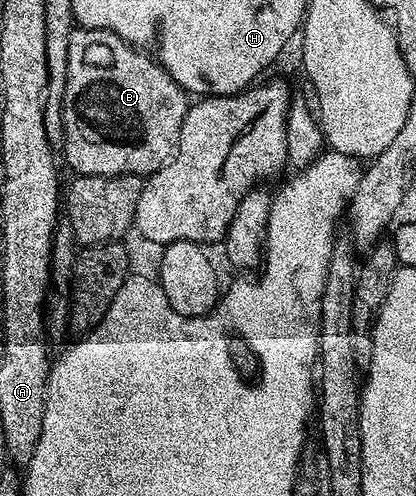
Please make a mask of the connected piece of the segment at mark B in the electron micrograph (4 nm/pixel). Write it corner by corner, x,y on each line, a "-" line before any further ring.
76,26
75,32
69,37
69,65
67,66
67,80
65,81
65,93
63,94
63,141
61,155
67,158
67,163
72,167
75,175
137,175
146,177
171,162
175,148
179,146
181,137
181,125
187,116
189,106
188,92
184,91
173,77
159,62
154,54
146,55
146,50
140,49
133,43
127,43
121,37
114,35
112,31
101,29
89,29

